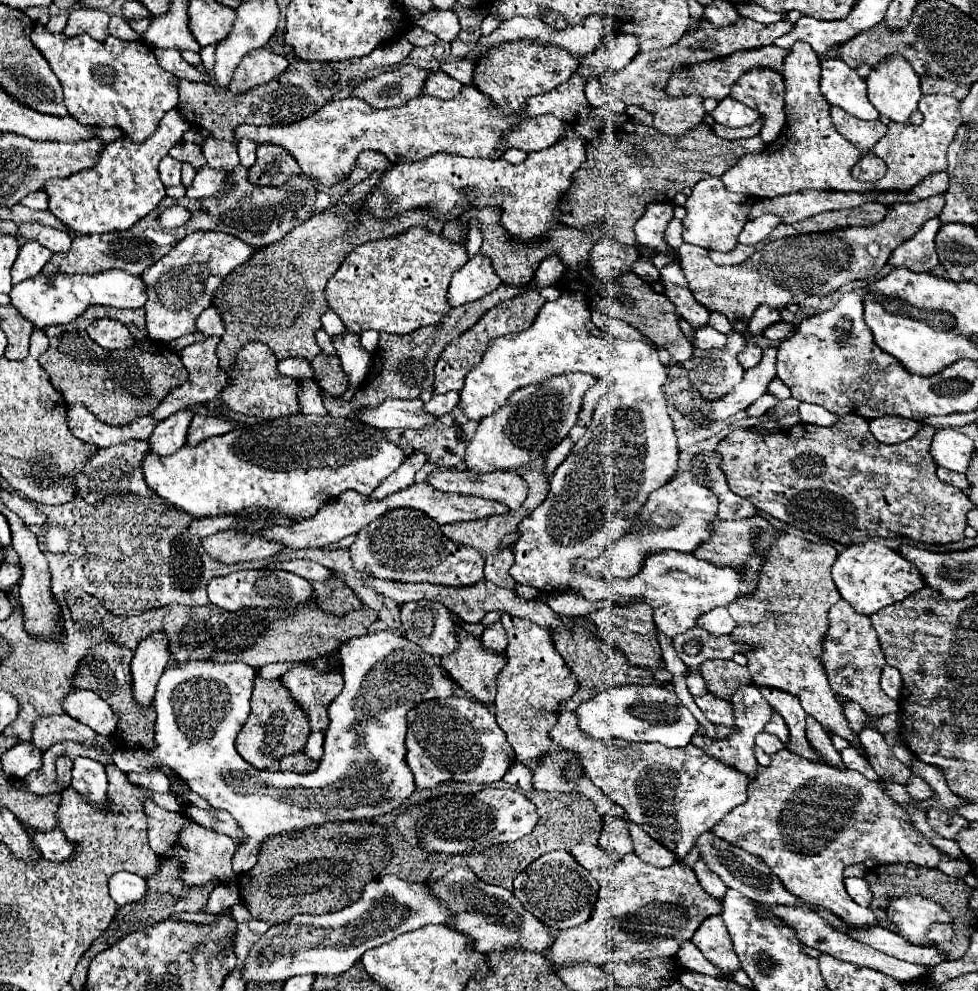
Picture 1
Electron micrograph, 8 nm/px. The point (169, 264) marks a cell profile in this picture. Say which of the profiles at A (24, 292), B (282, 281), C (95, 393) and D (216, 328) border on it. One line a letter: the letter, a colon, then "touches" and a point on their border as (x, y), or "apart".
A: touches (146, 288)
B: touches (229, 272)
C: touches (154, 339)
D: touches (200, 314)

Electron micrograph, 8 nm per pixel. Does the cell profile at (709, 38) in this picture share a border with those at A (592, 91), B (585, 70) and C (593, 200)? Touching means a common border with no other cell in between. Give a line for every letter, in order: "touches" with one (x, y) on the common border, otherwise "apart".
A: touches (604, 90)
B: touches (622, 67)
C: touches (678, 135)

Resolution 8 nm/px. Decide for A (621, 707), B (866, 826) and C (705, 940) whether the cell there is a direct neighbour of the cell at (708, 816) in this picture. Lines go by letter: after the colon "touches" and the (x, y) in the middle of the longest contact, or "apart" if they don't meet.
A: touches (624, 739)
B: touches (734, 807)
C: apart

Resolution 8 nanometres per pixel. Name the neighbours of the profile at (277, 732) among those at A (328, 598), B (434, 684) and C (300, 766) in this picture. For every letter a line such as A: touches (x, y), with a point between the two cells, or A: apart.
A: apart
B: touches (242, 727)
C: touches (291, 753)

